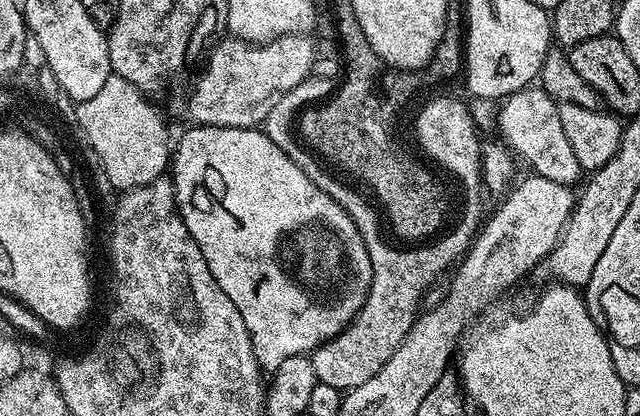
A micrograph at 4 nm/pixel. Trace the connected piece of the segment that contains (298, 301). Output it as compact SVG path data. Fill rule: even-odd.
M191 125L188 126L188 128L188 131L180 137L179 144L177 144L177 142L174 144L173 158L170 160L169 164L169 178L171 182L175 184L175 206L179 209L179 216L185 221L185 229L189 229L193 241L199 246L201 253L205 257L205 261L208 262L209 271L216 279L217 285L219 285L222 292L226 293L229 299L237 305L237 310L241 313L242 320L245 321L245 328L251 334L253 353L256 354L256 359L259 362L259 365L264 372L274 373L278 371L280 365L289 357L293 357L294 355L307 355L322 343L328 343L330 339L337 337L348 325L350 325L350 323L353 322L353 320L355 320L355 315L361 309L361 305L364 301L367 300L367 291L371 288L371 258L367 252L367 244L363 242L363 238L357 229L357 225L351 219L351 214L335 200L334 194L328 193L328 195L326 195L326 193L323 192L297 164L295 164L296 160L292 158L292 156L287 155L281 149L277 149L277 145L273 145L273 141L269 141L266 130L256 129L254 127L200 127L198 125ZM310 271L316 271L316 273L323 279L307 279L307 274L309 274Z

